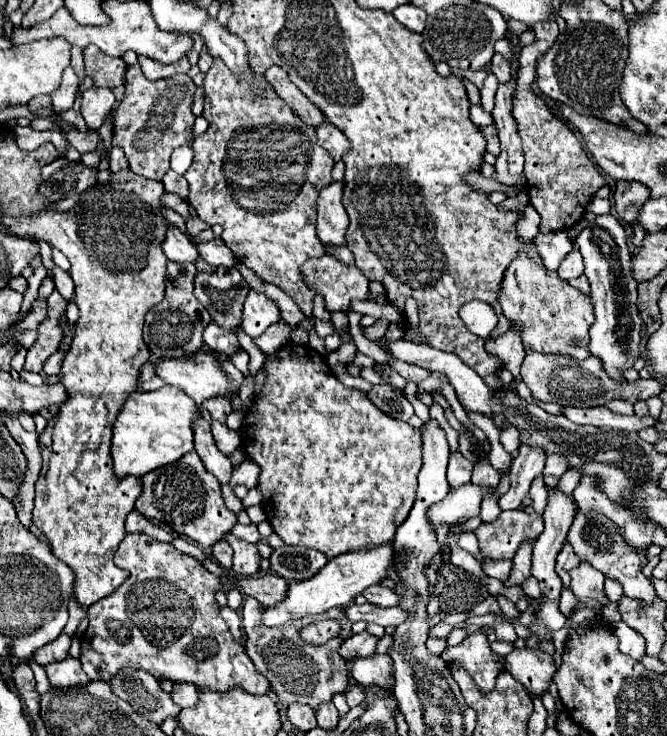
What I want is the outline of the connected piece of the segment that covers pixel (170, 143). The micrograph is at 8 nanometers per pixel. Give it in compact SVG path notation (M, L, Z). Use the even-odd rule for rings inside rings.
M139 65L127 67L125 95L119 107L113 111L111 131L113 145L125 151L129 169L147 179L161 179L169 169L169 157L173 149L191 141L191 127L195 115L191 113L195 83L187 75L175 75L173 79L149 81L141 75Z

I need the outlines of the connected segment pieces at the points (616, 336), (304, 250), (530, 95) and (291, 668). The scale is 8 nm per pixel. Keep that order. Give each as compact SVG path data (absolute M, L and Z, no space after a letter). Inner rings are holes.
M597 215L595 223L587 223L587 227L577 235L575 245L583 255L585 275L591 283L591 303L595 313L595 323L589 329L589 351L603 361L603 367L605 371L609 371L609 375L619 379L619 371L633 367L633 361L639 357L639 331L643 325L635 305L637 281L633 279L631 253L627 247L623 225L613 215Z
M215 59L213 67L207 71L203 89L203 117L209 121L209 129L193 141L195 157L191 167L183 175L189 183L187 201L197 211L201 221L205 221L207 225L217 223L223 227L221 239L241 265L249 267L265 283L281 287L289 297L295 299L301 311L311 317L315 291L303 281L299 265L313 255L325 253L323 243L317 239L315 233L317 211L313 211L313 207L317 201L317 191L321 191L325 183L331 183L331 169L335 161L339 161L351 149L351 143L331 123L317 127L315 133L315 127L301 123L301 119L275 93L275 89L265 81L263 75L253 73L251 83L245 83L241 81L241 75L235 75L231 69L227 69L221 59Z
M557 9L551 11L549 19L543 23L535 23L531 27L535 31L535 43L521 49L521 75L517 79L517 95L513 95L513 117L519 125L519 135L523 139L523 151L525 151L525 175L529 185L529 203L537 209L541 215L541 233L551 231L567 231L577 221L583 219L585 207L591 199L591 195L603 187L607 181L601 177L601 173L593 167L589 157L585 155L579 139L575 133L567 127L563 119L551 113L545 99L533 93L531 85L535 79L535 65L537 59L553 45L553 39L559 33L557 27Z
M249 597L243 603L241 615L243 615L243 631L247 637L245 643L247 655L251 657L257 671L261 671L261 675L269 679L271 689L277 693L279 703L283 707L289 707L291 703L303 703L317 709L321 703L331 701L331 695L345 693L349 683L349 669L347 663L337 653L337 649L351 635L351 623L349 619L345 619L343 609L329 609L317 615L321 619L333 619L341 625L339 635L321 645L305 643L301 637L301 629L307 627L309 617L299 619L297 623L289 623L289 627L261 627L261 603Z

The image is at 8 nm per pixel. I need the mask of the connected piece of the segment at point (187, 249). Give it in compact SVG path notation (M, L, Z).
M167 227L161 249L169 261L177 261L177 263L185 263L185 261L191 263L199 257L197 247L177 227Z

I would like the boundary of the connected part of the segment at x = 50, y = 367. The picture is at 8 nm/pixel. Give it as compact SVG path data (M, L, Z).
M61 349L61 351L57 351L55 355L51 355L51 359L47 359L47 363L45 363L43 371L45 371L47 375L57 375L57 373L59 373L59 367L61 367L61 361L63 361L63 357L65 357L65 351L63 351L63 349Z

